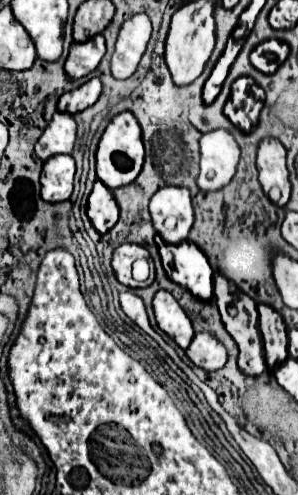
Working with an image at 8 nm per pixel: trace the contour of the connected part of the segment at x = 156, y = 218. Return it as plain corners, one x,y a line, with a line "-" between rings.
179,186
161,188
151,198
149,212
153,218
153,228
165,242
179,244
189,238
195,216
191,194
187,188

